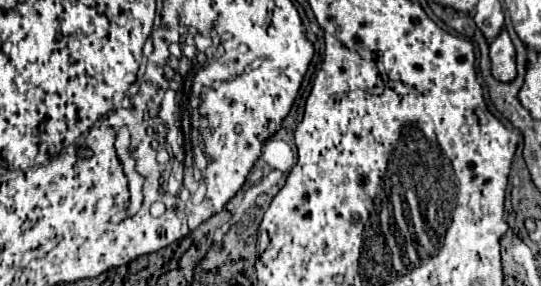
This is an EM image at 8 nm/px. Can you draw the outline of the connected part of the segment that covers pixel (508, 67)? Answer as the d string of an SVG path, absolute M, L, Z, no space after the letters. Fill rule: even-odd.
M505 30L489 44L489 56L493 64L493 76L499 82L513 82L517 76L517 66L515 66L515 48Z

